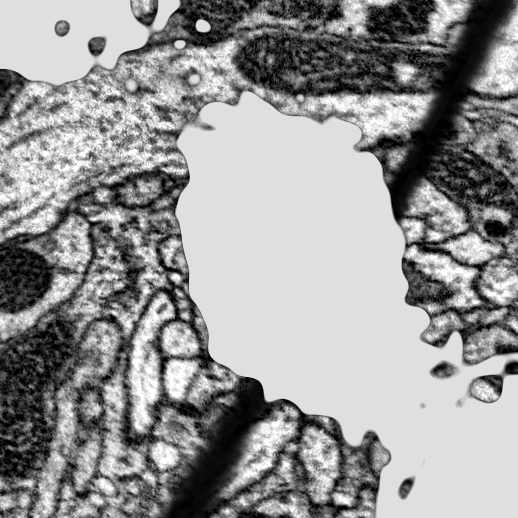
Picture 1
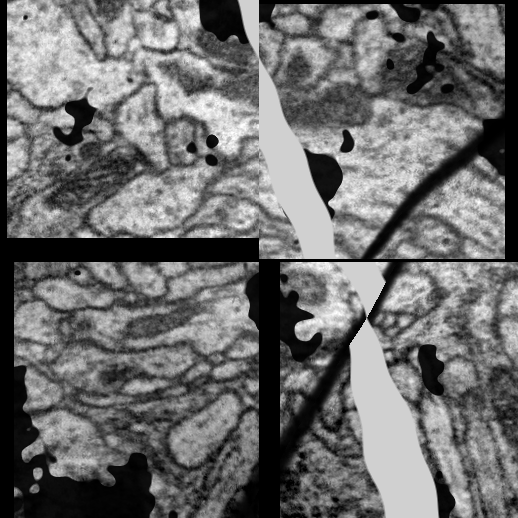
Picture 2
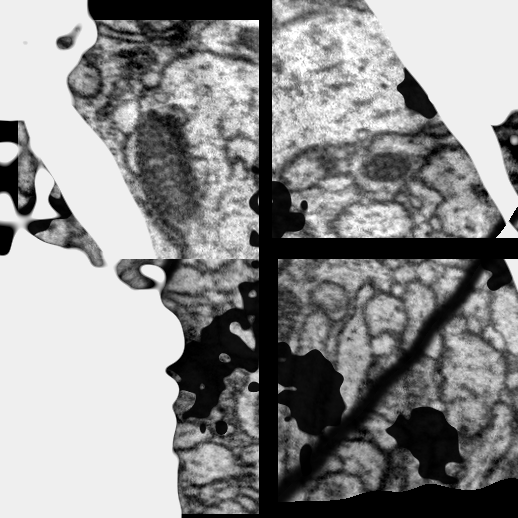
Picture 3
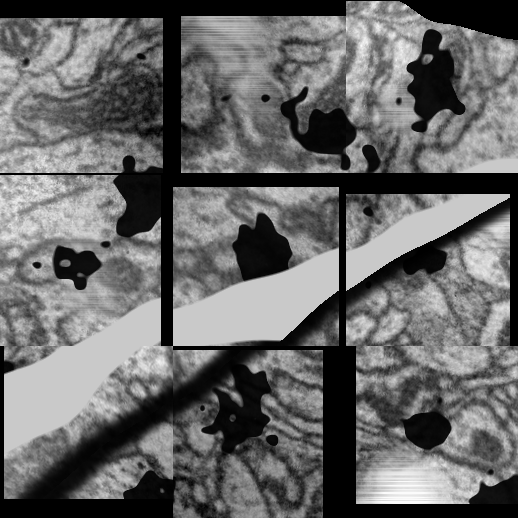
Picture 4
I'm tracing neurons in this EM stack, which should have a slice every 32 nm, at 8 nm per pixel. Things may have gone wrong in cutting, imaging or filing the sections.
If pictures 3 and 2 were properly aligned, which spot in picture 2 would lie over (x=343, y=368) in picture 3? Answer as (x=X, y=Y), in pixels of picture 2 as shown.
(x=450, y=443)

